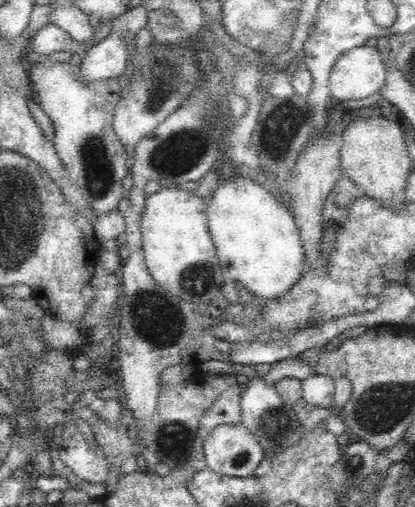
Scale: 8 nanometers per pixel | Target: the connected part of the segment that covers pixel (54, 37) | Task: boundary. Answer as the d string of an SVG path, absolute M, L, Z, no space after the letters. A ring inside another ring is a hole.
M50 24L43 27L31 40L29 49L40 53L42 57L57 51L84 54L89 48L89 43L73 40L63 29Z

